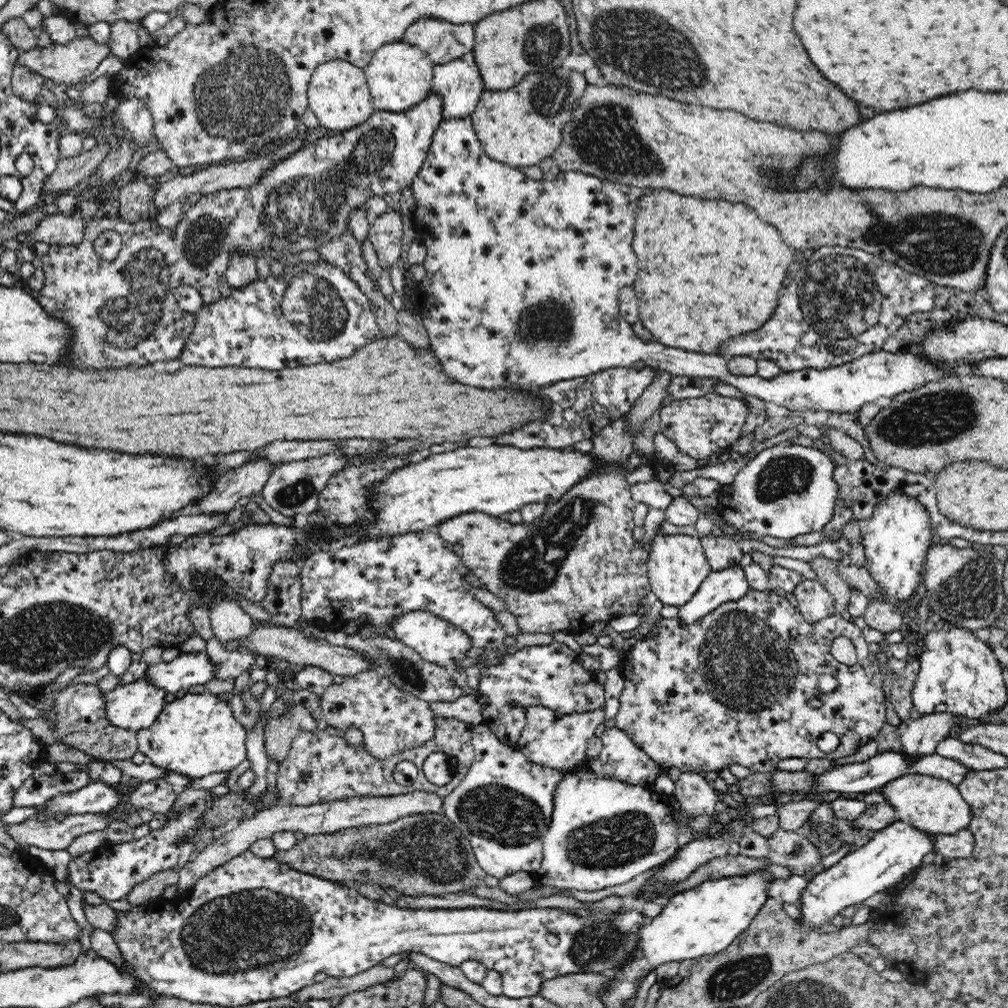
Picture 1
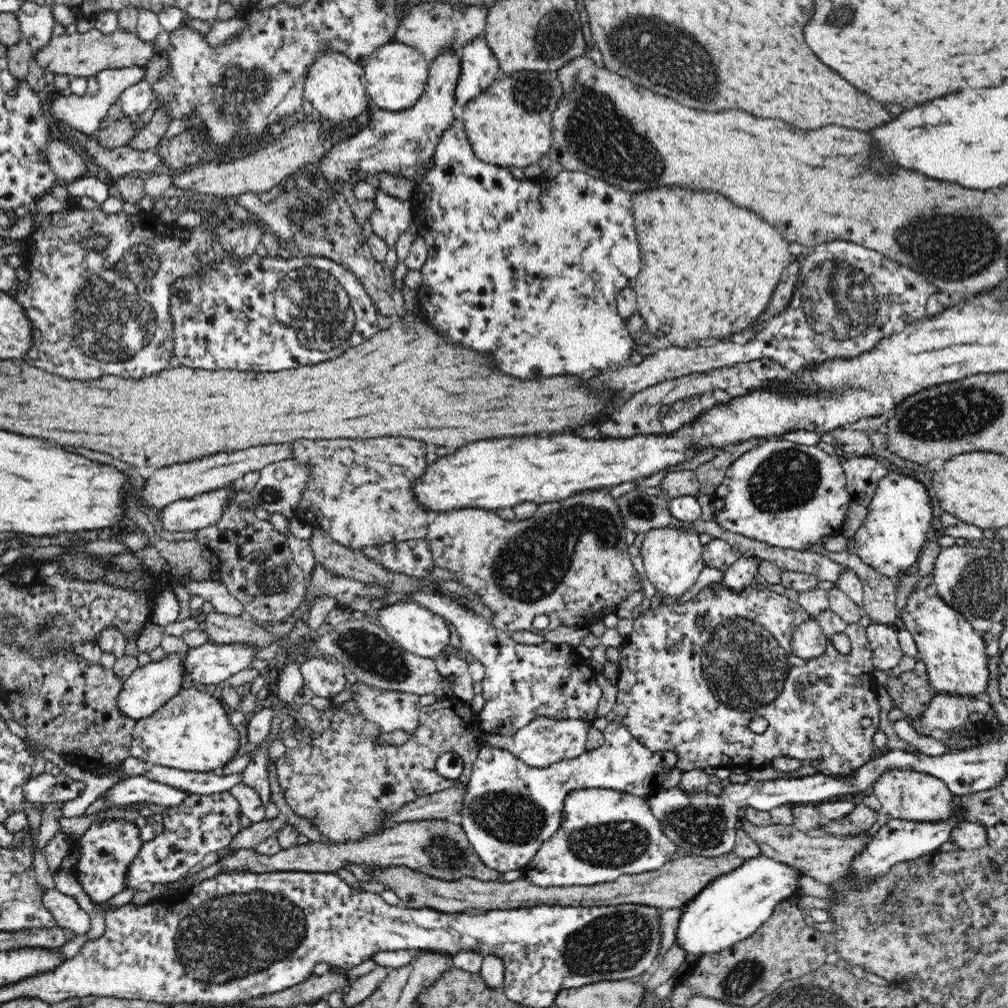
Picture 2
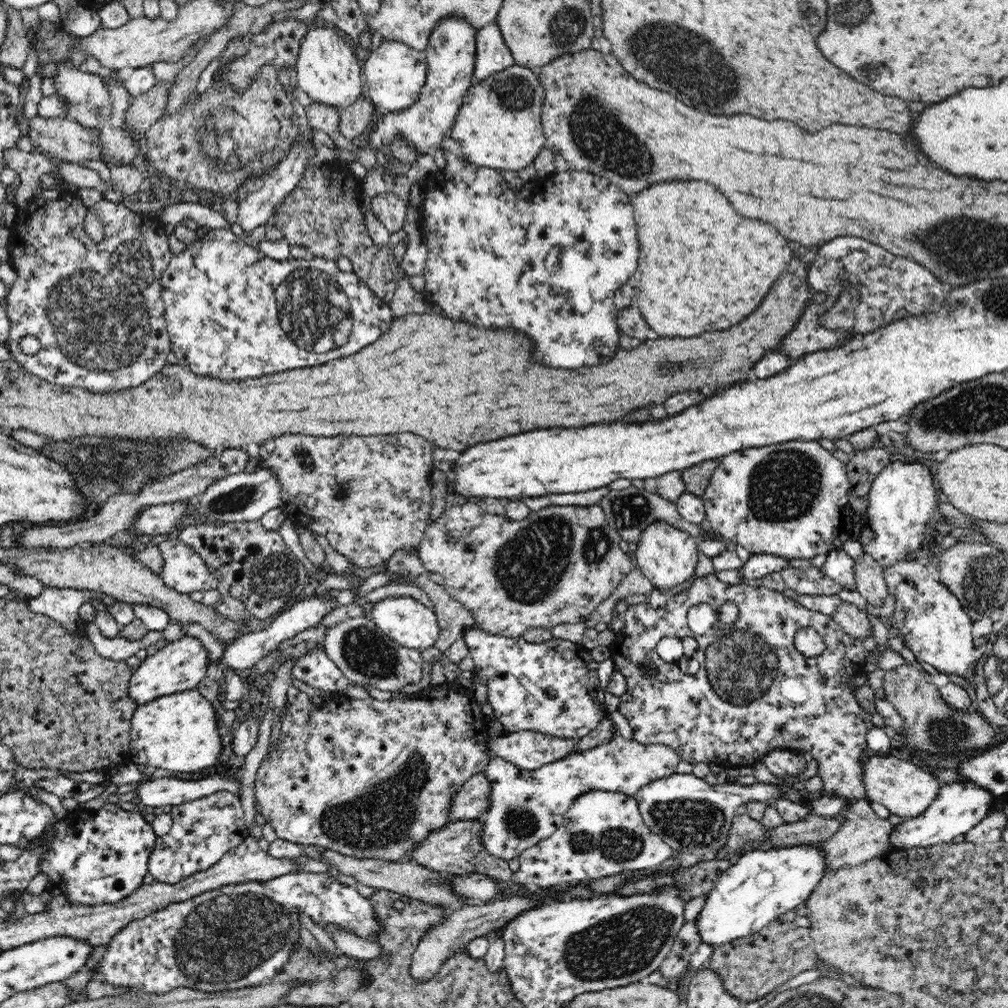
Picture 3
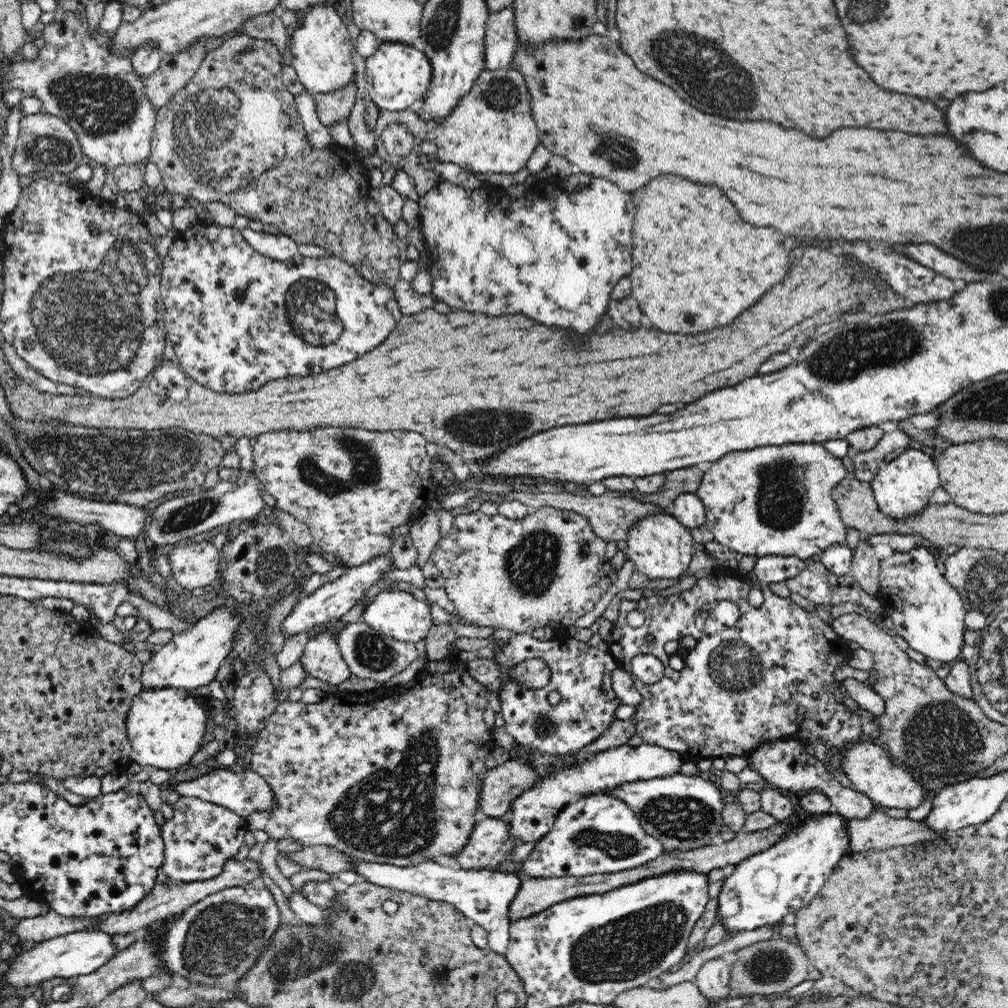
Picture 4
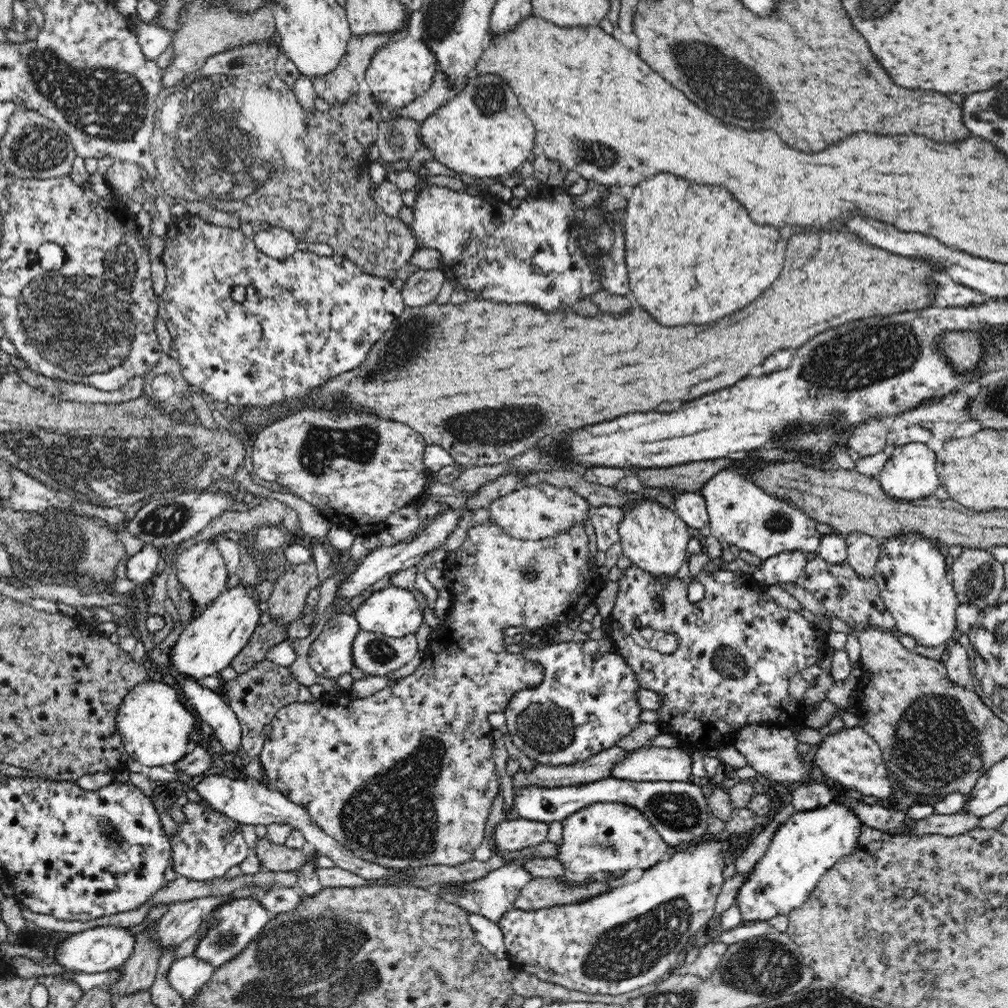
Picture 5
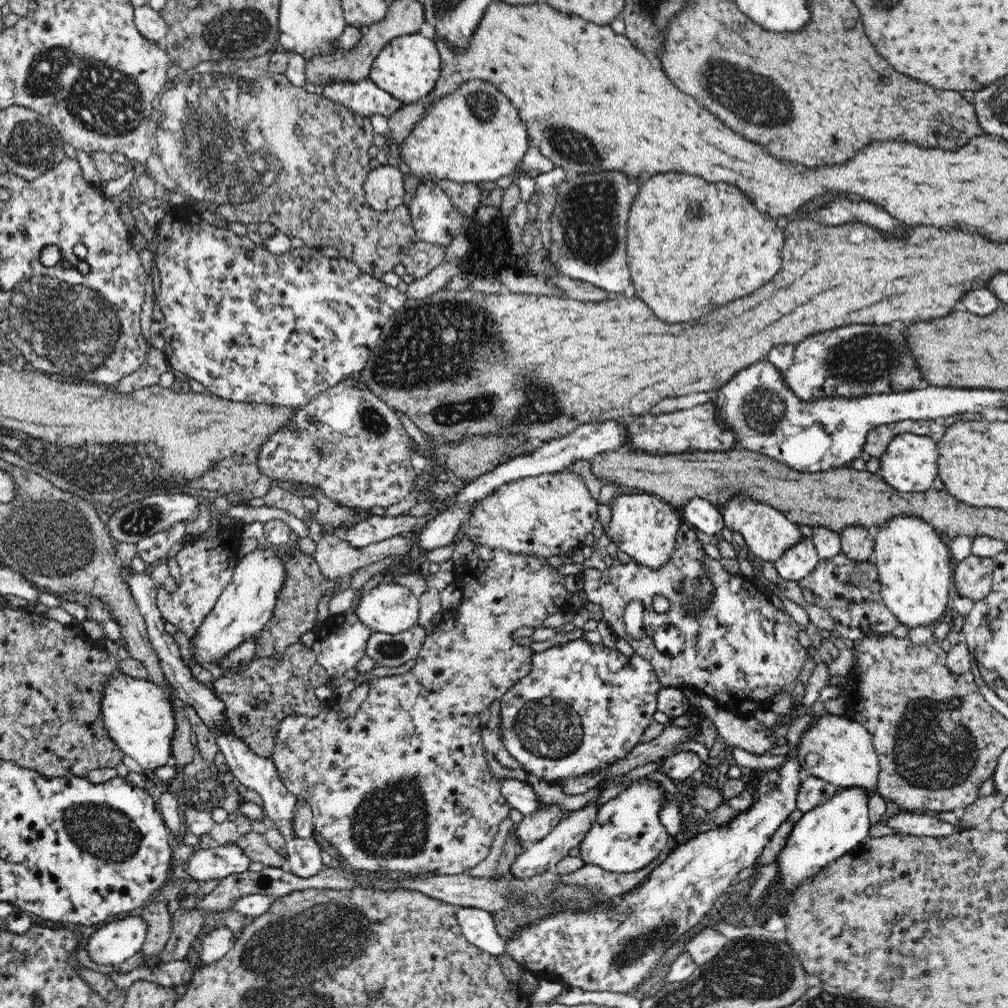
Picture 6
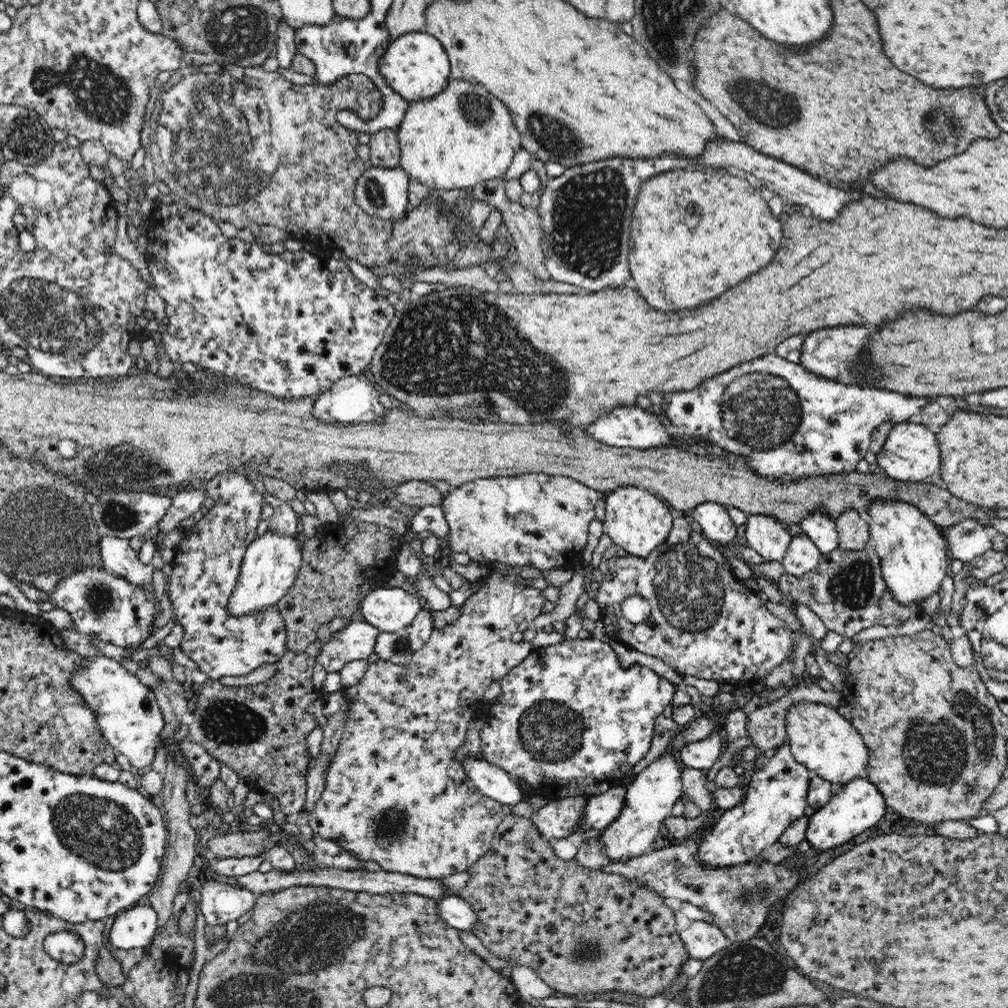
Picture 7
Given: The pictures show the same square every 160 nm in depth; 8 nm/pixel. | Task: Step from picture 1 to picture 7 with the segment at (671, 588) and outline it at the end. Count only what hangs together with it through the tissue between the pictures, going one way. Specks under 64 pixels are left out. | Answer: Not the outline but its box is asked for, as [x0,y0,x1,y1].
[603,486,676,558]

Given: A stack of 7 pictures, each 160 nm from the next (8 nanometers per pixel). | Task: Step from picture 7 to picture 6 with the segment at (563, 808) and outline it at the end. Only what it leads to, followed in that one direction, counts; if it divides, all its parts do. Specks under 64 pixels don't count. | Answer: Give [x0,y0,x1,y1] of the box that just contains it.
[514,805,562,848]

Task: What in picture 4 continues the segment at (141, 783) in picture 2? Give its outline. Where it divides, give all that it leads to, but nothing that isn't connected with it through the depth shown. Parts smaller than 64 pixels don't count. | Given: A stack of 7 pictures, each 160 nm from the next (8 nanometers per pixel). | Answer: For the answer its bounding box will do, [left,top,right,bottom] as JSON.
[169,767,272,817]

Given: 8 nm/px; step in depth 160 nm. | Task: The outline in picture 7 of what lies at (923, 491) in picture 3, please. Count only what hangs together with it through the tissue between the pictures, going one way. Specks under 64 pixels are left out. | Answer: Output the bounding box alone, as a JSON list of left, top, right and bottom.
[877,421,941,482]

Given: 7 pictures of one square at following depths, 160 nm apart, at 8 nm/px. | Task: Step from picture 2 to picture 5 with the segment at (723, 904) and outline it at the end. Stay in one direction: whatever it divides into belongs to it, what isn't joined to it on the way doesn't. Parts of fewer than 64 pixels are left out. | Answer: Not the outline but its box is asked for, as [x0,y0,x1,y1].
[734,801,864,924]

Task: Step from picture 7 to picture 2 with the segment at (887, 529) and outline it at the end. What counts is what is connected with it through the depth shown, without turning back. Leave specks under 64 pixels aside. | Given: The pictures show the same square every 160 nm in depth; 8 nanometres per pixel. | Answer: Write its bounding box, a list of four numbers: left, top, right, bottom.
[900,588,991,697]

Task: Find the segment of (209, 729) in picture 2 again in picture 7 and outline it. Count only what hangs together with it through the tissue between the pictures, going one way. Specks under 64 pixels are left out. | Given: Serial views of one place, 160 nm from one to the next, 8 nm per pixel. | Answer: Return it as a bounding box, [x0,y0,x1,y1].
[72,657,164,771]

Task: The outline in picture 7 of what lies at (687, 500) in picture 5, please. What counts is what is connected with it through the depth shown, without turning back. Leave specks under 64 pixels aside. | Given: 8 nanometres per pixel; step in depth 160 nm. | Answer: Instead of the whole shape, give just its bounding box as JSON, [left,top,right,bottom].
[688,502,736,546]

